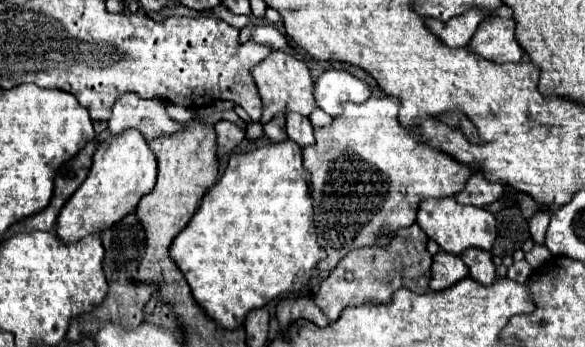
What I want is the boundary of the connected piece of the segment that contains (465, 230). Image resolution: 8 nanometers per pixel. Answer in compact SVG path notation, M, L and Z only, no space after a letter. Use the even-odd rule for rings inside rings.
M428 198L420 204L418 224L426 232L428 238L436 240L444 252L462 254L468 248L482 248L490 252L496 240L496 220L486 208L478 206L462 206L454 202L454 198Z

